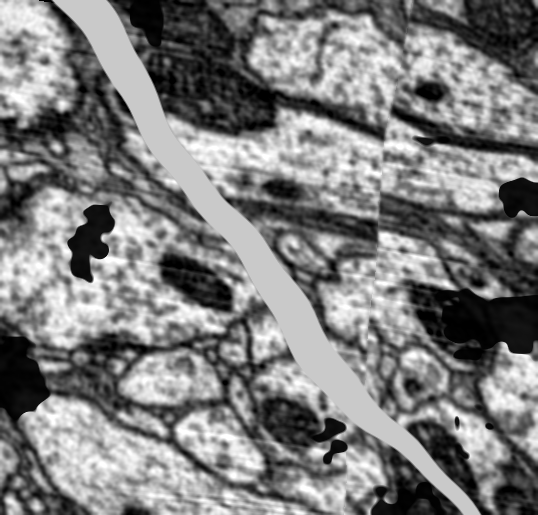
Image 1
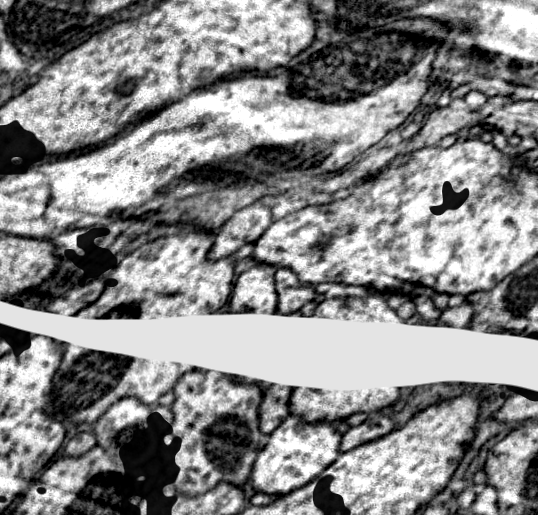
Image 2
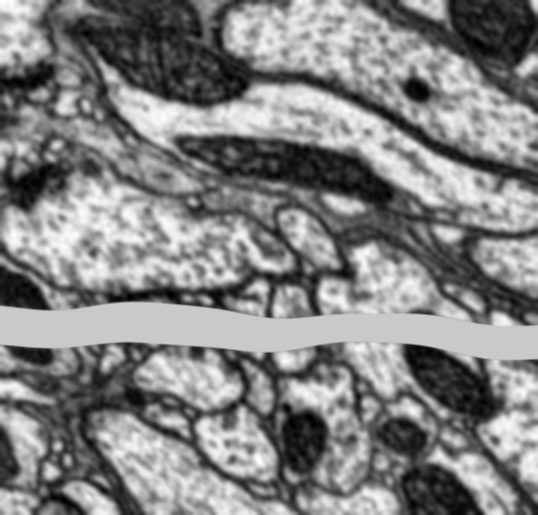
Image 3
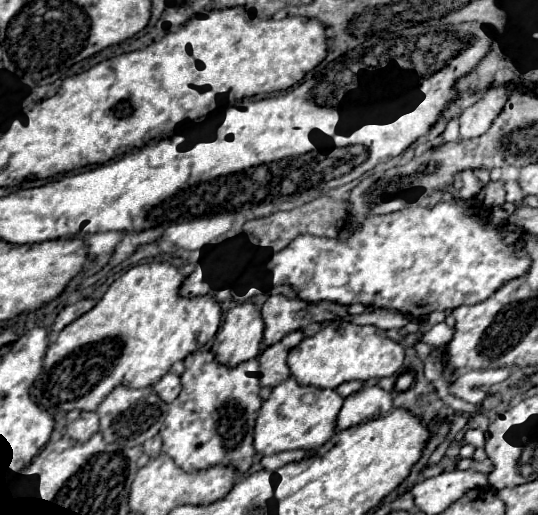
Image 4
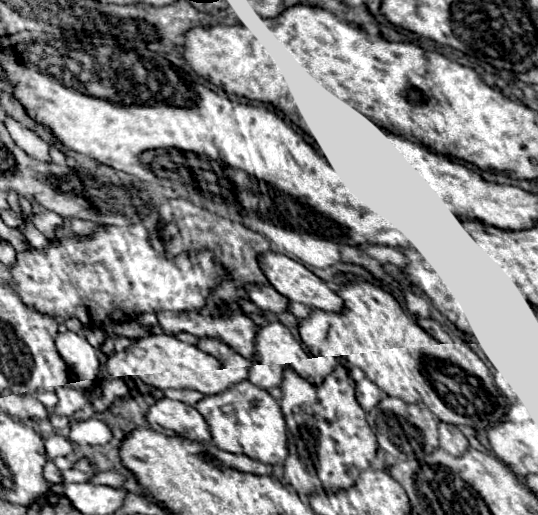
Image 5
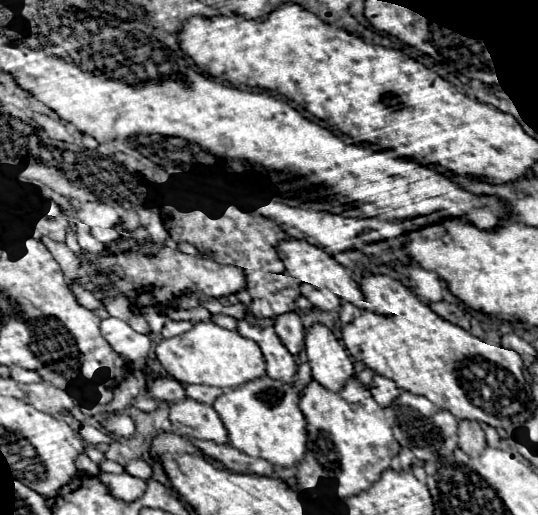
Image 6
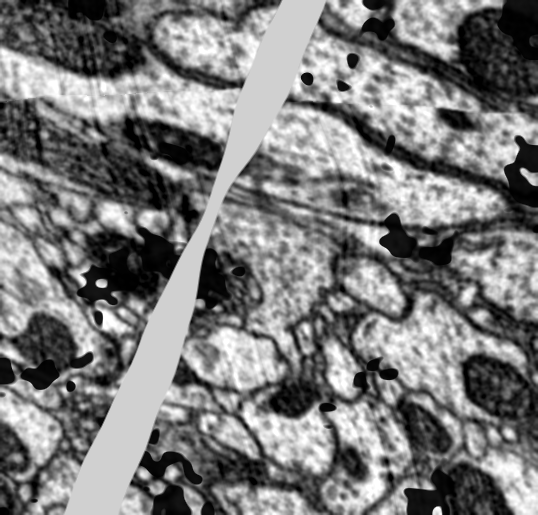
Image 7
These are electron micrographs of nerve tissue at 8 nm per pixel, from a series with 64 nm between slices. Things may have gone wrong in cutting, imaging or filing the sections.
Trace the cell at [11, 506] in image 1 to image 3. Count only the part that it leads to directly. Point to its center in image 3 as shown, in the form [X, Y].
[51, 474]

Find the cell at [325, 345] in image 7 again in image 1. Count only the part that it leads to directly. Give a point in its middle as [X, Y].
[269, 338]

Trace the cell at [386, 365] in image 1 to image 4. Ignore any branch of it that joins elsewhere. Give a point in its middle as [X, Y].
[168, 386]

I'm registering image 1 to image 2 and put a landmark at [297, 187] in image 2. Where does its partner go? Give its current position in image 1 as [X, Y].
[253, 214]

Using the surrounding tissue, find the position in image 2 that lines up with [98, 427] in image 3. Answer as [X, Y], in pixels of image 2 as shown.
[433, 452]

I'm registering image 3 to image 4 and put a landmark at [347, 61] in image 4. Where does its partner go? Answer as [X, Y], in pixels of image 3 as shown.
[190, 53]

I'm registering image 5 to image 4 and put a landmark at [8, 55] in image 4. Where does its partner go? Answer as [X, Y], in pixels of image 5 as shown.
[536, 43]

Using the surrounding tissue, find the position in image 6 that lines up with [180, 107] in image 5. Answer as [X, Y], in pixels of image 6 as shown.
[183, 96]

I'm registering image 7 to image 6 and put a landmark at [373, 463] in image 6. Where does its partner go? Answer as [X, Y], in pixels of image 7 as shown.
[390, 466]

